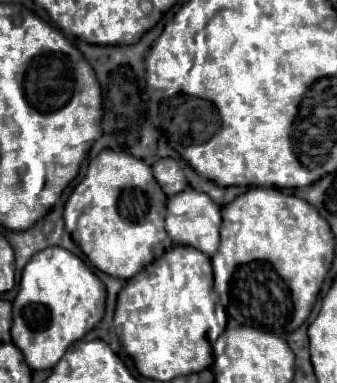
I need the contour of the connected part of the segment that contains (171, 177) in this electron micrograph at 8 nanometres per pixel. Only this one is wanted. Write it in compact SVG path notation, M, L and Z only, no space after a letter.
M160 158L160 160L156 160L156 164L152 166L152 172L154 172L156 182L160 184L160 188L164 190L164 194L168 198L178 194L178 192L182 192L188 186L180 164L176 160L172 160L172 158Z

